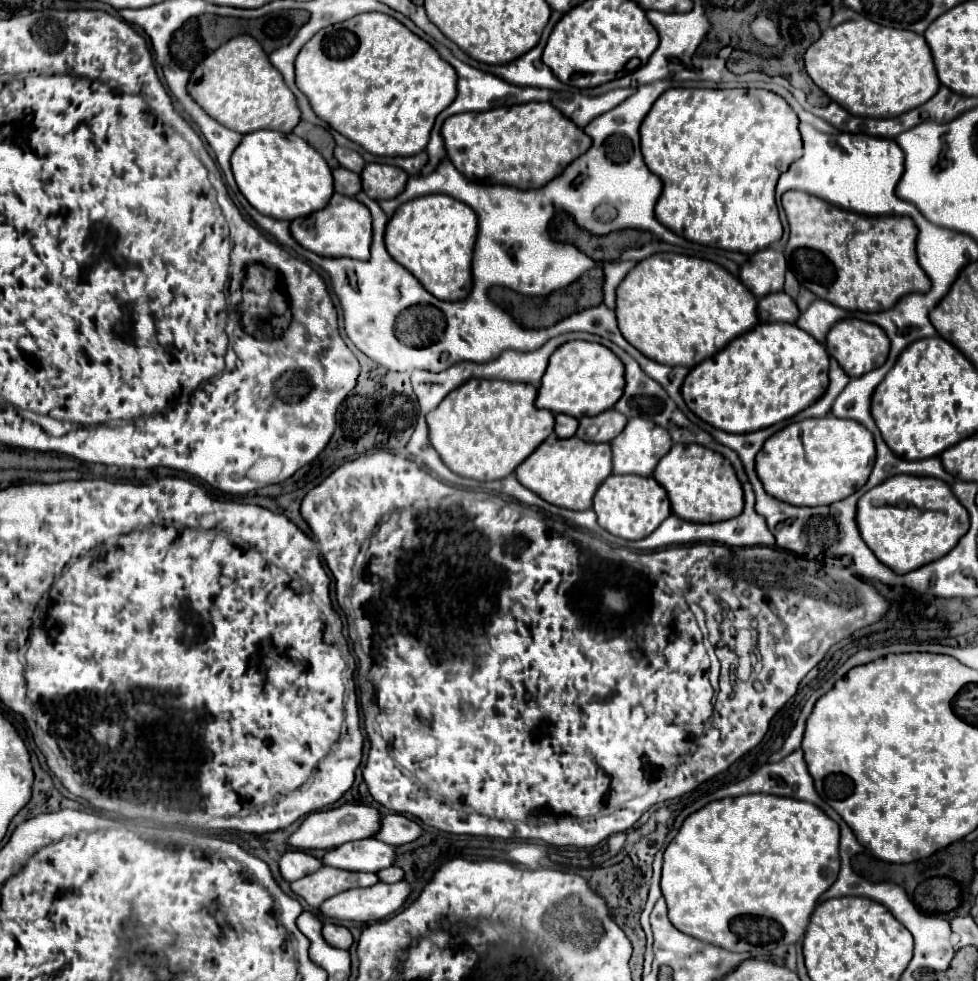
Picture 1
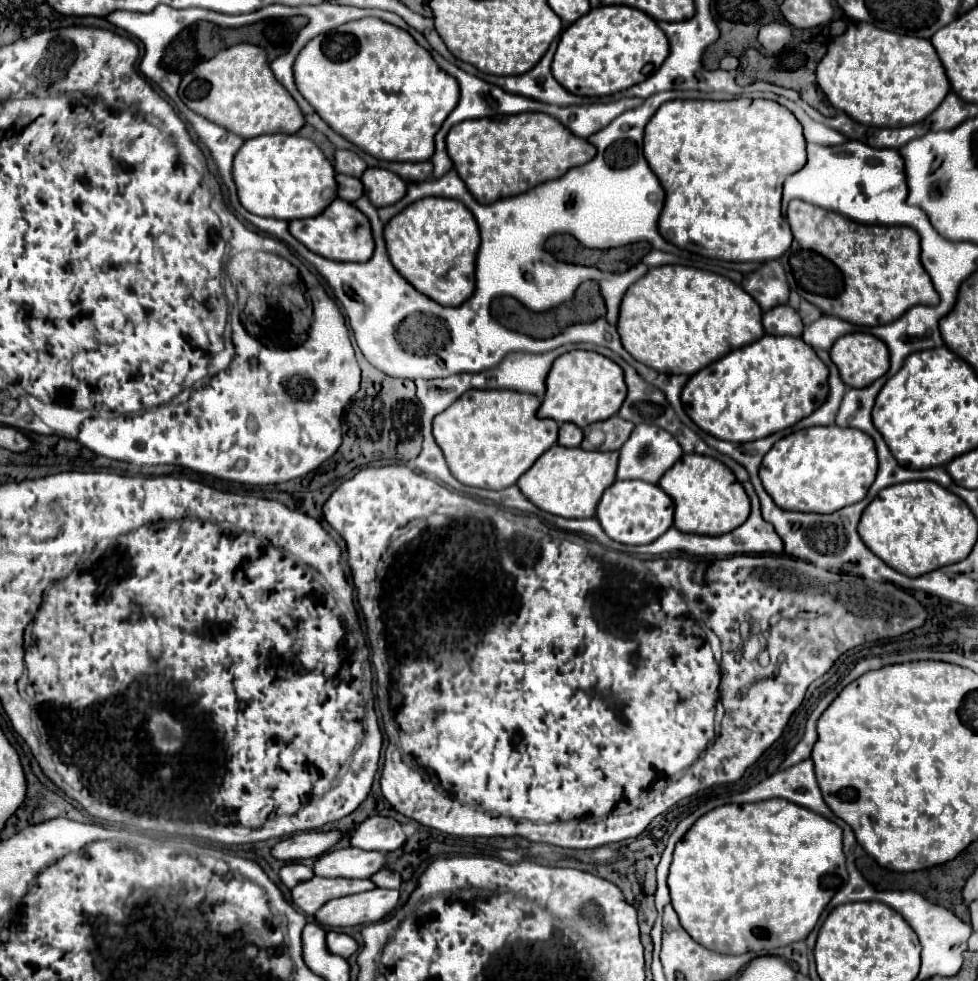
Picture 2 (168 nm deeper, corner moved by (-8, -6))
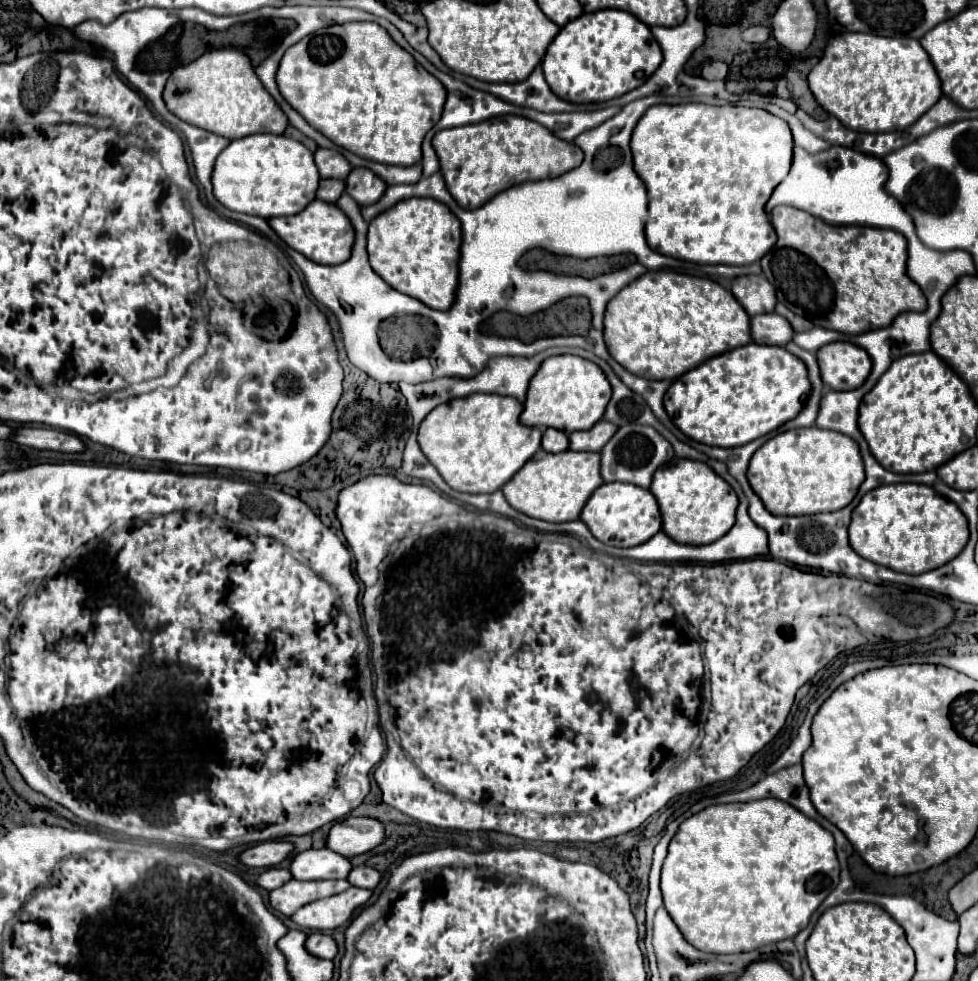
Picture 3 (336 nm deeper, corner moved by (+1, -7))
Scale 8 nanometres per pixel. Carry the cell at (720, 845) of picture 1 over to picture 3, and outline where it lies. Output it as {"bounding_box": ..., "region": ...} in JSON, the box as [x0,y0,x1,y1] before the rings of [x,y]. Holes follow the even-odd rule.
{"bounding_box":[661,798,839,954],"region":[[[775,798],[753,800],[753,802],[745,802],[745,804],[717,804],[717,806],[709,806],[709,808],[701,810],[699,814],[693,814],[679,826],[677,834],[673,836],[673,840],[669,844],[669,854],[667,854],[667,858],[663,862],[663,870],[661,870],[661,892],[663,892],[663,902],[665,902],[669,916],[679,926],[679,930],[687,938],[687,942],[691,942],[697,950],[713,952],[713,954],[747,952],[747,950],[755,950],[763,944],[793,938],[797,932],[801,932],[807,926],[811,914],[819,908],[819,904],[827,898],[827,894],[837,884],[839,884],[839,862],[837,862],[835,842],[833,842],[831,832],[827,832],[815,820],[811,820],[805,814],[801,814],[799,810],[795,810],[791,804],[787,804],[783,800],[775,800]]]}

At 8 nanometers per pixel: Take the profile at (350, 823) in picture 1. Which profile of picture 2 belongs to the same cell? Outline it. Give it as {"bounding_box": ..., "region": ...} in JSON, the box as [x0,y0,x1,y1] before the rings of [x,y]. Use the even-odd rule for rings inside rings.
{"bounding_box":[272,829,344,861],"region":[[[330,829],[330,831],[306,831],[306,833],[296,833],[288,839],[282,839],[280,843],[274,845],[272,855],[282,861],[304,861],[304,859],[316,859],[322,853],[330,851],[344,833],[340,829]]]}

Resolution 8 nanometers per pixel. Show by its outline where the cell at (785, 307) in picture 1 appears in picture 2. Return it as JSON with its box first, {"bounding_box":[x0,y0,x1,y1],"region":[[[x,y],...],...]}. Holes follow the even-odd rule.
{"bounding_box":[762,305,804,337],"region":[[[790,305],[772,307],[770,311],[764,313],[762,323],[764,323],[764,329],[766,329],[768,335],[792,335],[792,337],[800,337],[802,329],[804,329],[798,311],[792,309]]]}

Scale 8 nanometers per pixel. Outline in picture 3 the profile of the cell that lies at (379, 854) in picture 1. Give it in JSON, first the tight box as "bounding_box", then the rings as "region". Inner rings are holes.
{"bounding_box":[289,850,351,880],"region":[[[305,850],[293,856],[289,872],[297,880],[337,880],[347,878],[351,862],[333,850]]]}

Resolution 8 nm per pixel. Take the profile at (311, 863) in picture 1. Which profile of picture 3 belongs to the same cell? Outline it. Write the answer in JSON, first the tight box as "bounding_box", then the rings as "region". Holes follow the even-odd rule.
{"bounding_box":[257,868,291,890],"region":[[[267,868],[263,874],[259,874],[257,886],[265,888],[265,890],[275,890],[275,888],[283,886],[289,880],[291,880],[289,870],[285,870],[285,868]]]}

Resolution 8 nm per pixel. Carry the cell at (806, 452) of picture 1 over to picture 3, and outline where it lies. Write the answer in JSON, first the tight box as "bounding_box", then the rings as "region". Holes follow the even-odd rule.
{"bounding_box":[747,426,865,516],"region":[[[817,426],[787,430],[773,436],[753,454],[747,470],[747,480],[753,492],[775,516],[803,516],[803,514],[841,510],[855,498],[863,478],[865,478],[863,460],[859,458],[859,446],[855,446],[855,440],[833,430],[821,430]]]}

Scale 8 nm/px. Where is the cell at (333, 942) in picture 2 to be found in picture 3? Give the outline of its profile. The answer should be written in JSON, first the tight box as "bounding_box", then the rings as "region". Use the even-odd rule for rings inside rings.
{"bounding_box":[305,932,337,960],"region":[[[313,932],[309,934],[307,942],[305,942],[305,948],[311,956],[315,958],[325,958],[325,960],[333,960],[335,954],[337,954],[337,944],[331,936],[327,934],[321,934],[321,932]]]}

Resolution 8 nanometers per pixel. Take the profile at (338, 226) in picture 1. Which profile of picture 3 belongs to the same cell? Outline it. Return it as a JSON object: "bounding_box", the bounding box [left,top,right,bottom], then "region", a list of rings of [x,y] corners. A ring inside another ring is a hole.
{"bounding_box":[269,200,353,264],"region":[[[313,200],[303,214],[285,216],[285,218],[269,218],[269,226],[279,234],[279,238],[305,258],[317,264],[339,264],[351,256],[353,246],[353,226],[345,214],[335,204]]]}

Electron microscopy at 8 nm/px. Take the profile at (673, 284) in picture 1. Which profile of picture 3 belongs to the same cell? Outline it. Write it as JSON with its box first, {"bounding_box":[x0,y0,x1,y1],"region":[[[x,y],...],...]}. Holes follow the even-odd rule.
{"bounding_box":[605,270,749,380],"region":[[[651,270],[611,298],[605,310],[609,354],[647,380],[675,380],[701,362],[749,342],[749,316],[743,306],[729,290],[705,278]]]}

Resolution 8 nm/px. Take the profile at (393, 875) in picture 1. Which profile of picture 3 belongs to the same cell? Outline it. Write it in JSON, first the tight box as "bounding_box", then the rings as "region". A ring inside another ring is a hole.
{"bounding_box":[347,866,381,890],"region":[[[357,866],[349,872],[347,880],[351,882],[351,886],[357,886],[357,888],[367,888],[367,890],[373,890],[379,880],[381,880],[381,874],[375,870],[375,868],[369,868],[369,866]]]}

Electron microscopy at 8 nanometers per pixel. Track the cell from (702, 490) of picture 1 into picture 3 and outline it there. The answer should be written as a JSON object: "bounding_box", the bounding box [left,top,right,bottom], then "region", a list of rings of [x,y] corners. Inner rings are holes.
{"bounding_box":[649,458,737,544],"region":[[[679,458],[673,464],[661,466],[655,472],[649,490],[659,504],[663,532],[679,544],[711,544],[713,540],[719,540],[723,534],[727,534],[727,530],[731,530],[735,524],[737,494],[703,462]]]}

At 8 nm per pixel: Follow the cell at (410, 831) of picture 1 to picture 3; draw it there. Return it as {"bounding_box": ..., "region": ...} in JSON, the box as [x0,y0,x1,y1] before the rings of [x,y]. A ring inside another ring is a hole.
{"bounding_box":[325,818,385,858],"region":[[[345,818],[331,826],[325,846],[345,858],[365,854],[379,846],[385,838],[385,828],[375,818]]]}

